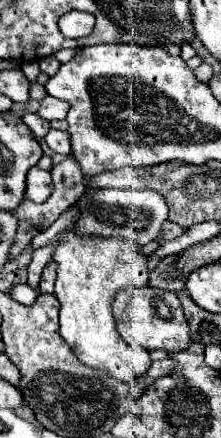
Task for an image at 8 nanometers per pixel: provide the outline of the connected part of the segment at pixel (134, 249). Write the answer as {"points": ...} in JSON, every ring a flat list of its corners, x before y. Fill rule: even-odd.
{"points":[[63,232,59,238,61,244,53,254,57,262,55,296,61,302,59,334,85,366,103,370,121,382,145,378,153,360,147,350,129,346,117,332,113,300,123,288,149,286,147,258,139,252,139,246,129,244,129,240,77,240,69,236,69,232]]}

